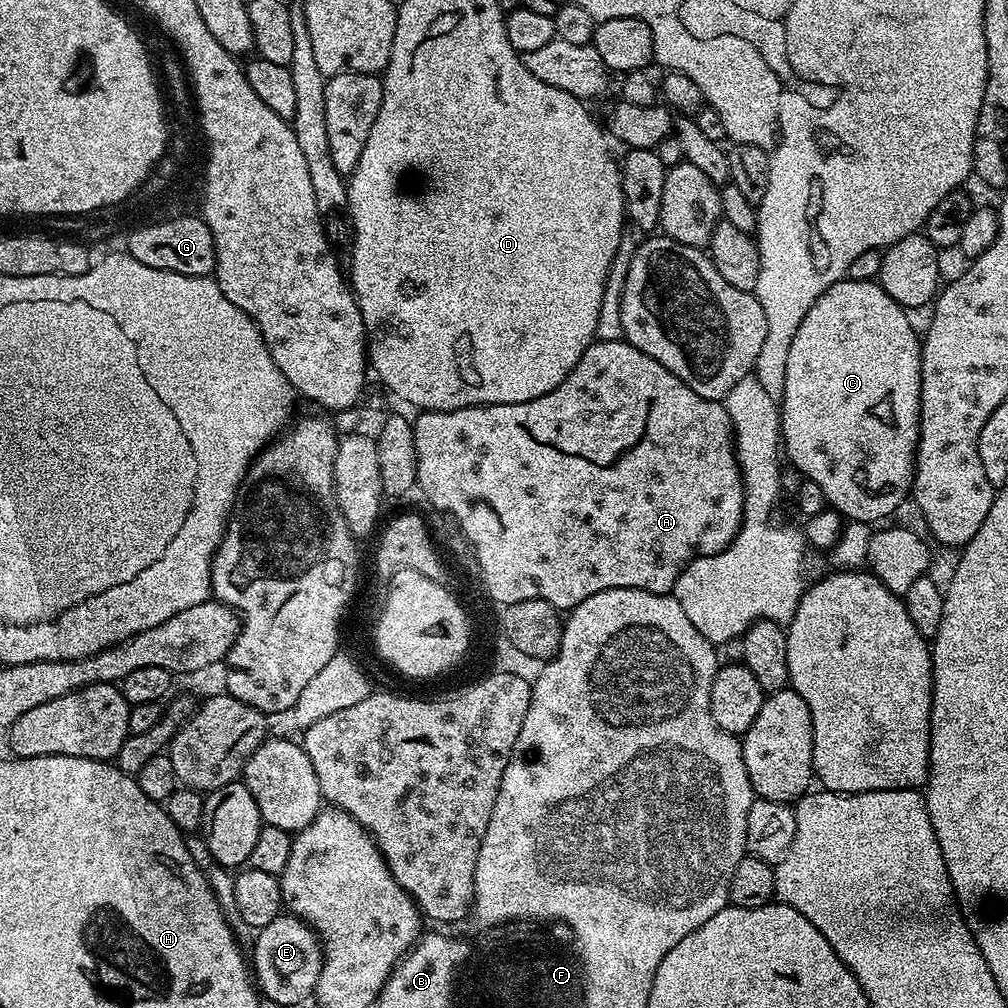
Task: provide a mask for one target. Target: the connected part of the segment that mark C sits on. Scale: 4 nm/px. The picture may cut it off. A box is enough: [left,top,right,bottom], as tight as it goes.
[780,279,922,522]

